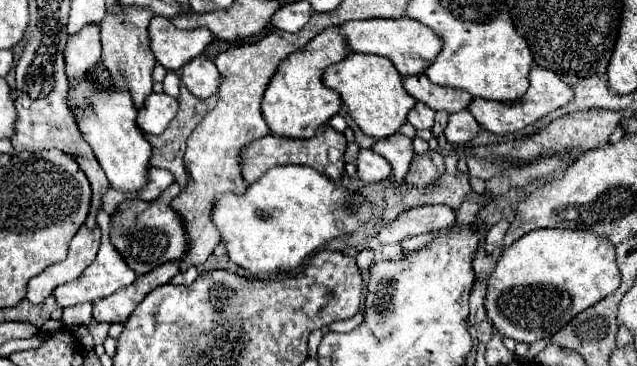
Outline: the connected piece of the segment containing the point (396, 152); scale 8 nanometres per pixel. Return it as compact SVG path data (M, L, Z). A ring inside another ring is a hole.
M400 132L388 136L388 138L380 138L376 140L376 144L372 146L380 156L384 156L390 166L392 166L392 174L396 176L398 182L398 193L404 194L407 190L405 185L405 176L408 172L408 166L414 158L414 148L412 148L412 140Z

